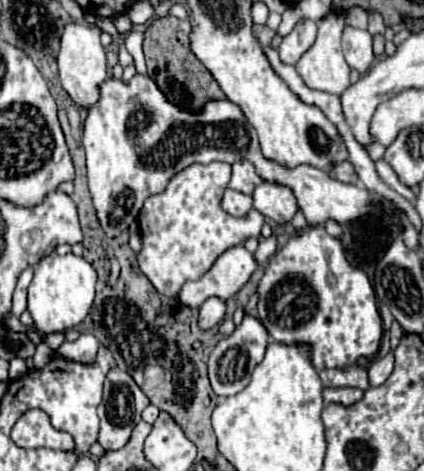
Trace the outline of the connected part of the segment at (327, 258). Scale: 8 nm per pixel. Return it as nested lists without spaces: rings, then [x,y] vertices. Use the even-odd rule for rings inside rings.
[[[324,226],[306,228],[288,240],[270,260],[258,294],[258,318],[268,334],[282,344],[306,344],[316,370],[346,368],[360,356],[374,356],[378,352],[382,318],[372,284],[364,272],[348,264],[340,240],[332,238]],[[292,284],[296,284],[294,290],[304,284],[310,294],[284,294],[284,286],[290,290]]]

